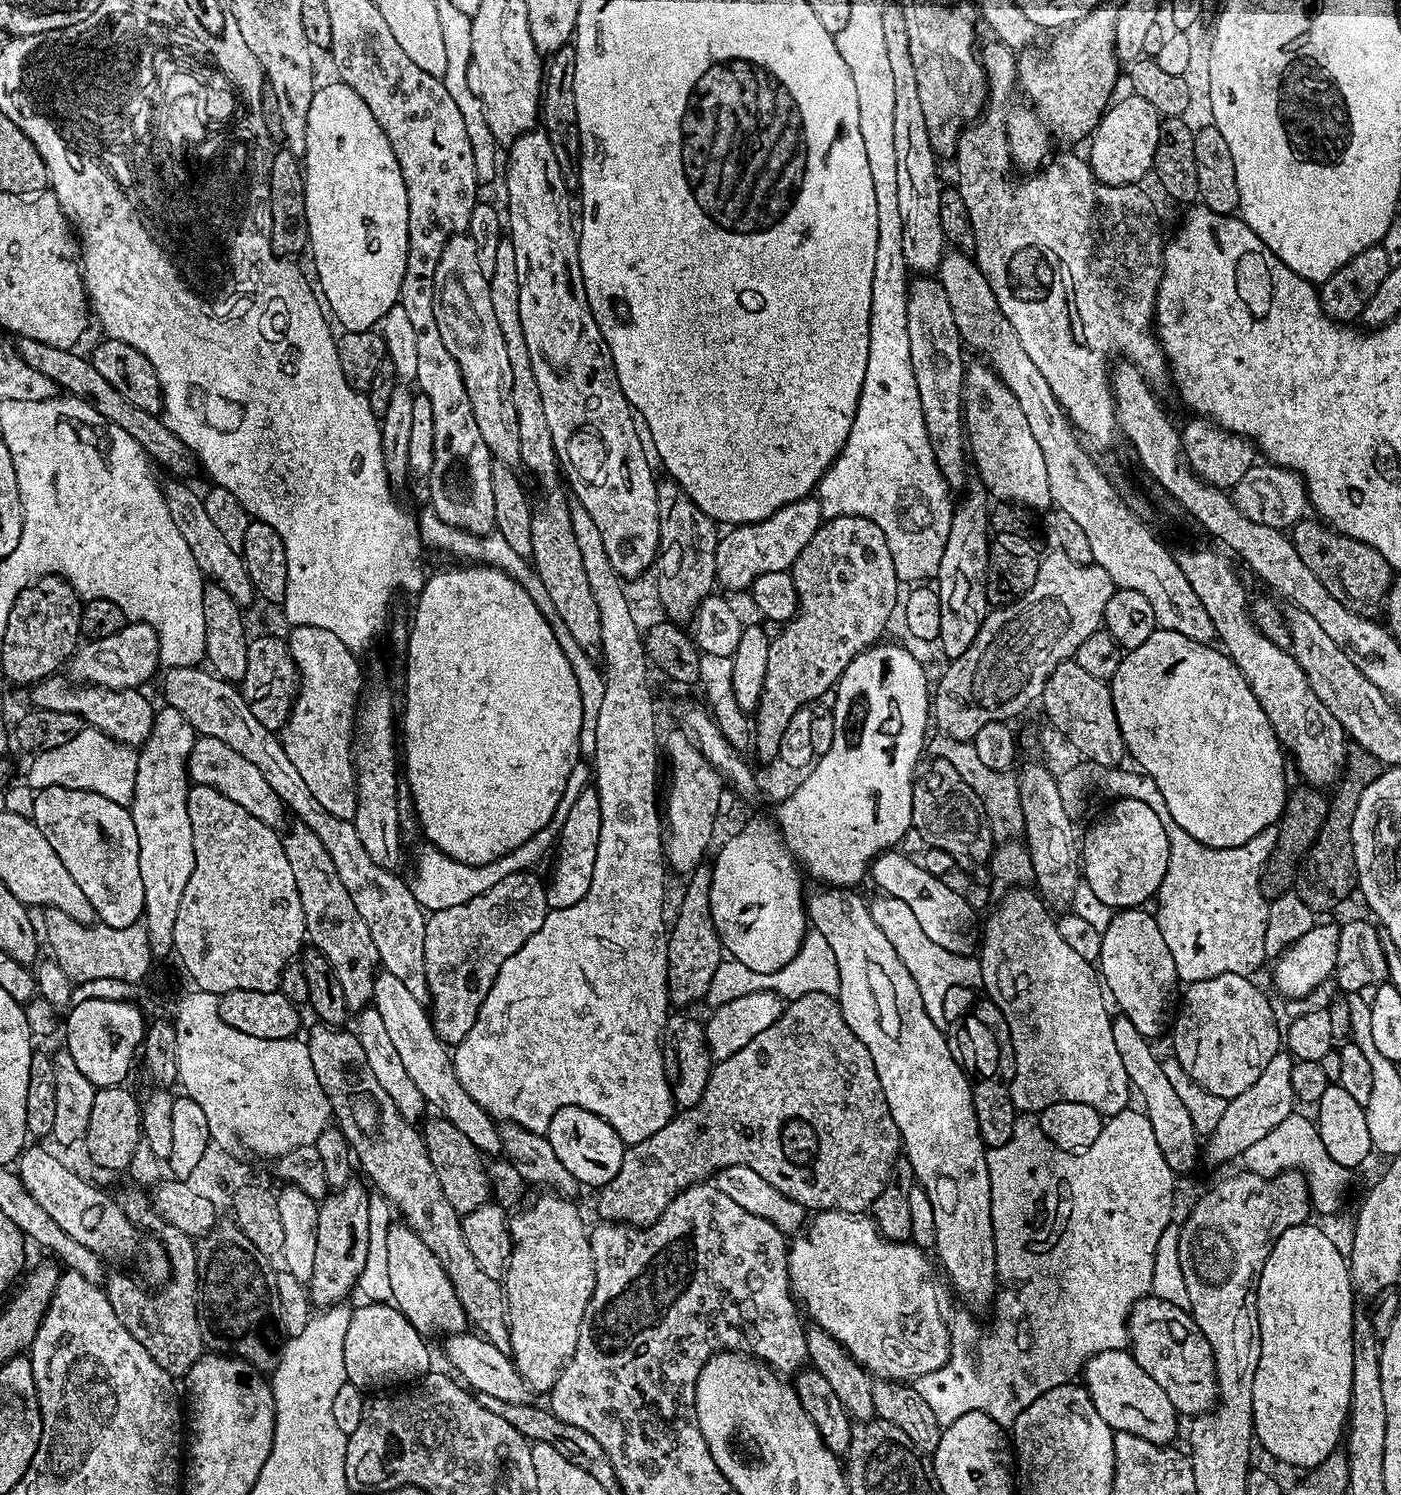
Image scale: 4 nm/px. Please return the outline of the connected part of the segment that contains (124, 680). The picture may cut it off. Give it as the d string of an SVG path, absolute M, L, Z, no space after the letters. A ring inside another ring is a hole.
M129 622L118 634L81 643L66 665L73 681L97 684L99 688L143 689L144 683L161 667L158 634L148 624Z

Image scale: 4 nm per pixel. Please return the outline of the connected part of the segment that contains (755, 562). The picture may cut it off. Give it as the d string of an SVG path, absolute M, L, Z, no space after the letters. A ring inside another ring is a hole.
M815 498L795 500L782 510L770 514L762 522L738 524L720 536L716 547L716 578L719 587L751 589L752 583L767 572L786 572L791 569L806 542L814 538L822 523L820 501Z

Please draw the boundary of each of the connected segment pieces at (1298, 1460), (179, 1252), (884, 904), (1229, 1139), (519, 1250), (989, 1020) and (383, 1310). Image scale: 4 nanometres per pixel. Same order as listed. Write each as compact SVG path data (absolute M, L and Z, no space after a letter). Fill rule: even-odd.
M1312 1222L1286 1230L1276 1239L1270 1258L1256 1287L1260 1357L1258 1374L1254 1374L1252 1426L1255 1439L1284 1464L1311 1470L1317 1468L1332 1452L1346 1432L1348 1408L1352 1405L1352 1314L1354 1285L1349 1261L1340 1248Z
M161 1223L159 1227L158 1239L168 1253L168 1283L159 1290L149 1290L147 1287L144 1289L140 1288L141 1281L135 1275L132 1277L124 1272L109 1271L102 1287L110 1306L114 1306L118 1322L122 1322L122 1326L126 1326L126 1330L130 1330L130 1334L134 1334L134 1338L138 1338L138 1342L146 1346L150 1358L154 1358L154 1362L158 1362L158 1366L162 1366L162 1370L166 1370L174 1378L184 1378L194 1362L198 1362L206 1352L204 1332L198 1319L200 1279L196 1240L170 1224Z
M877 895L876 901L871 901L872 917L874 922L890 938L898 958L902 958L902 966L910 970L914 982L918 986L918 994L922 994L922 1002L926 1006L926 1014L934 1023L943 1025L946 1020L944 1016L944 1003L948 1000L948 991L951 988L960 988L963 984L980 984L980 961L972 956L956 955L948 950L942 950L930 938L926 938L926 933L922 931L922 926L918 926L918 918L914 918L914 913L910 911L910 906L906 902L898 902L898 898L893 896Z
M1281 1050L1274 1054L1270 1066L1258 1074L1258 1082L1250 1086L1243 1094L1238 1094L1233 1100L1228 1101L1226 1114L1222 1114L1222 1122L1207 1137L1206 1156L1212 1164L1228 1164L1231 1160L1239 1161L1254 1142L1266 1138L1278 1122L1282 1122L1287 1116L1293 1115L1292 1104L1297 1103L1294 1094L1294 1085L1290 1082L1290 1072L1294 1063L1293 1057L1287 1051Z
M548 1194L533 1208L517 1211L510 1220L512 1257L502 1277L506 1319L508 1321L508 1347L510 1357L520 1377L533 1393L551 1393L560 1372L578 1346L578 1334L586 1314L586 1306L596 1289L594 1254L588 1241L590 1232L584 1229L584 1220L571 1199L559 1194Z
M987 998L974 1000L964 1012L962 1016L956 1016L953 1020L951 1017L947 1021L948 1045L954 1058L960 1063L961 1070L967 1074L972 1087L972 1101L978 1118L980 1136L989 1149L994 1149L1010 1142L1018 1119L1010 1094L1016 1069L1014 1046L1010 1030L1006 1026L1006 1018L993 1000Z
M364 1302L361 1308L353 1307L350 1326L347 1327L345 1340L345 1370L347 1383L355 1388L369 1390L396 1390L411 1385L422 1376L428 1375L433 1367L432 1356L428 1353L425 1337L392 1302Z

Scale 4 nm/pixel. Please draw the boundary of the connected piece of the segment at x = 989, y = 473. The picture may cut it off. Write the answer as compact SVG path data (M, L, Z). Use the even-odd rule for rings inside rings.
M969 363L964 369L964 414L968 446L979 481L999 501L1021 504L1038 512L1053 505L1046 460L1035 441L1031 427L1020 409L1018 398L1006 390L1006 382L998 378L987 363Z

